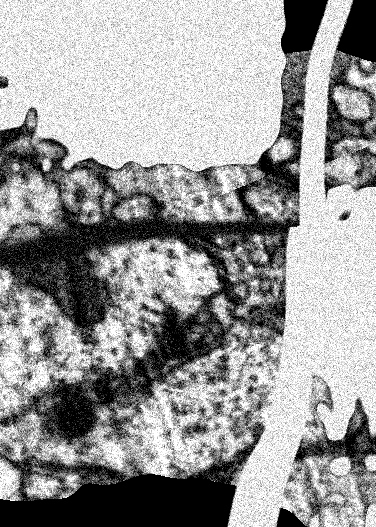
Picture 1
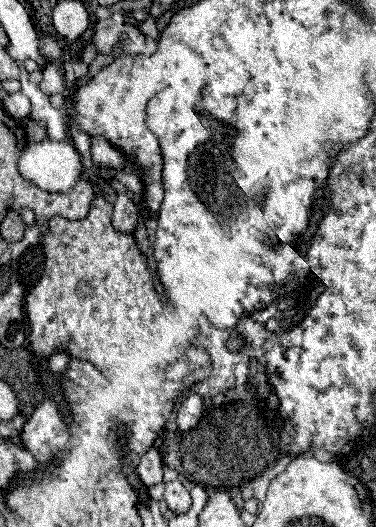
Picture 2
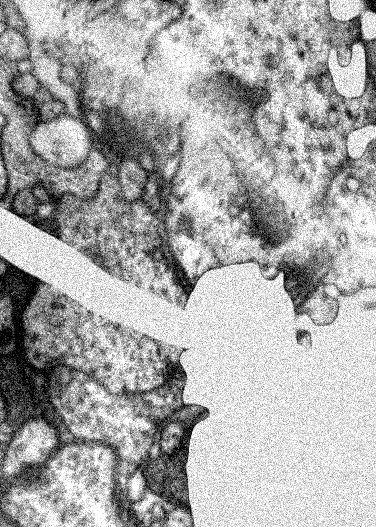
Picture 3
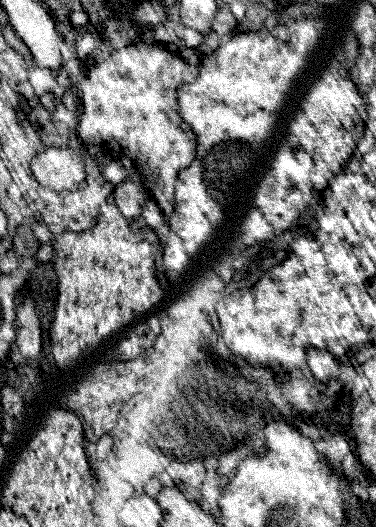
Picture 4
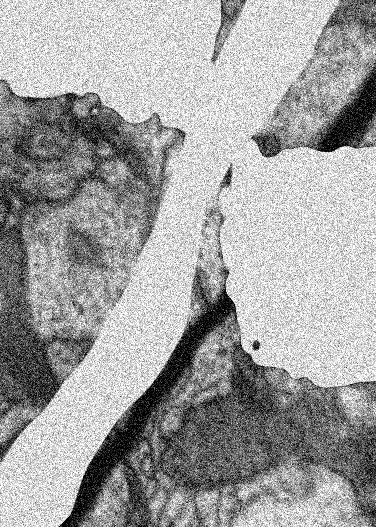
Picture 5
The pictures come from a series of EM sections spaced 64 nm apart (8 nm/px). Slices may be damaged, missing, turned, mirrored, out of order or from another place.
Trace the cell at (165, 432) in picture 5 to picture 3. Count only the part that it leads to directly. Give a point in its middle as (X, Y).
(173, 435)

